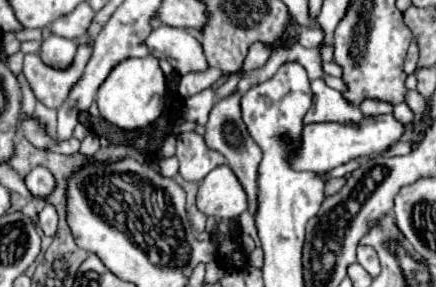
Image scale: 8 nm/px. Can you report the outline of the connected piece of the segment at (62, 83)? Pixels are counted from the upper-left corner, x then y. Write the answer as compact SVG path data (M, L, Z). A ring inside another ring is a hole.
M32 54L28 60L24 56L24 74L36 94L36 98L48 108L60 108L68 98L72 86L80 80L84 64L72 64L68 70L48 68L38 54Z

